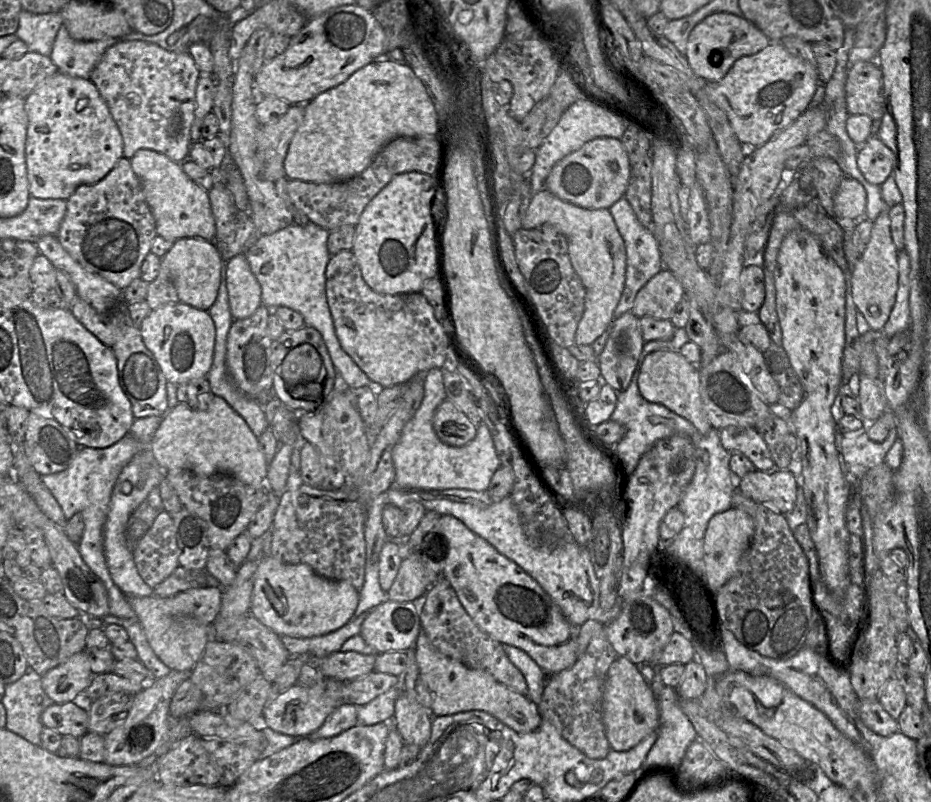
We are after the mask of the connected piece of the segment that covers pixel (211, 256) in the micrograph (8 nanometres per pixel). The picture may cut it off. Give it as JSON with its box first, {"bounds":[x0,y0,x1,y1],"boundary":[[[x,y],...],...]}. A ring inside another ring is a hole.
{"bounds":[161,238,222,311],"boundary":[[[181,238],[161,258],[180,302],[207,311],[214,303],[220,286],[222,258],[214,243],[201,238]]]}

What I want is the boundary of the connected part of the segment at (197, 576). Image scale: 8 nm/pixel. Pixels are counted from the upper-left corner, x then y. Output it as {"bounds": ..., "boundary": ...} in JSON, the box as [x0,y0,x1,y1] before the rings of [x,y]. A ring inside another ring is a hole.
{"bounds":[153,565,218,598],"boundary":[[[179,565],[171,575],[153,590],[156,595],[167,598],[189,589],[210,586],[217,587],[218,584],[215,578],[209,576],[205,568],[201,570],[190,570]]]}

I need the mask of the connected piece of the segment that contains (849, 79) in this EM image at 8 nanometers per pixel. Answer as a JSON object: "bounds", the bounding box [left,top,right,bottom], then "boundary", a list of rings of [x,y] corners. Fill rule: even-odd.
{"bounds":[845,61,885,120],"boundary":[[[859,61],[848,68],[845,82],[846,108],[849,114],[864,114],[872,120],[885,113],[883,76],[875,62]]]}

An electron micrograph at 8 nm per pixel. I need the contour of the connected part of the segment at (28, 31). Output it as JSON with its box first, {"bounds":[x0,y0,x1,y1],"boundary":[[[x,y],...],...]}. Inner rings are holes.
{"bounds":[16,10,63,57],"boundary":[[[26,10],[19,13],[19,25],[16,31],[29,51],[50,57],[53,44],[63,24],[60,13],[35,14]]]}

